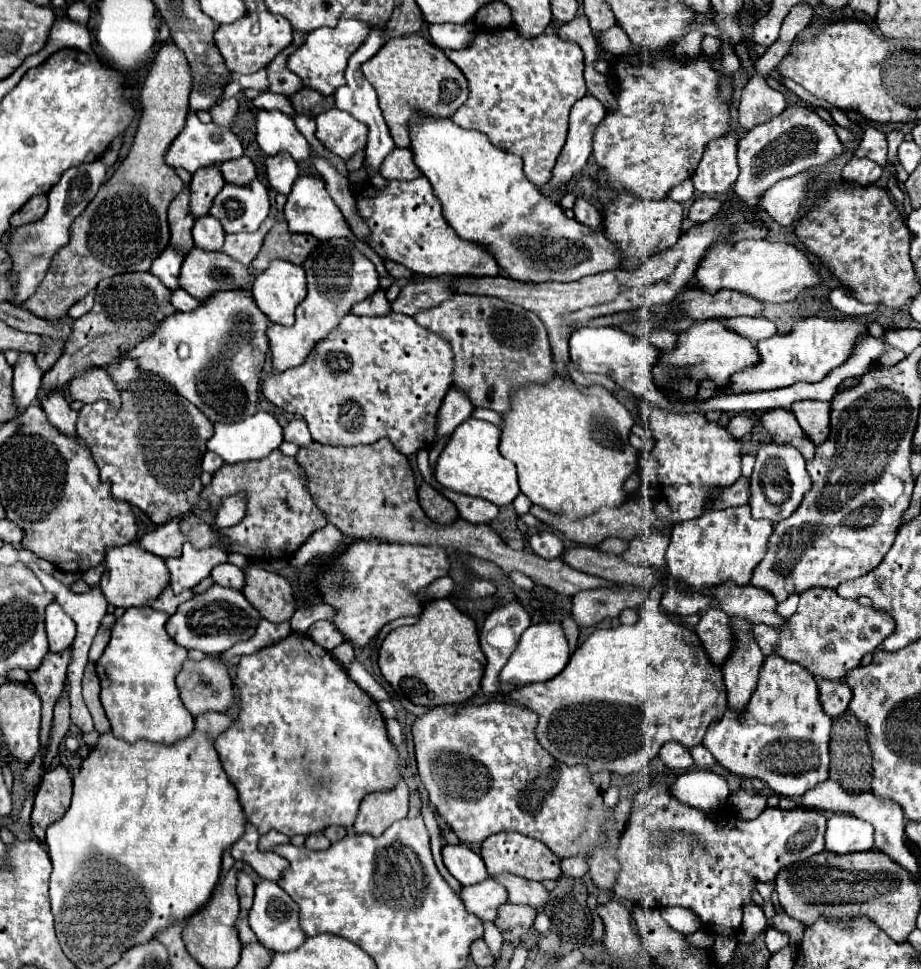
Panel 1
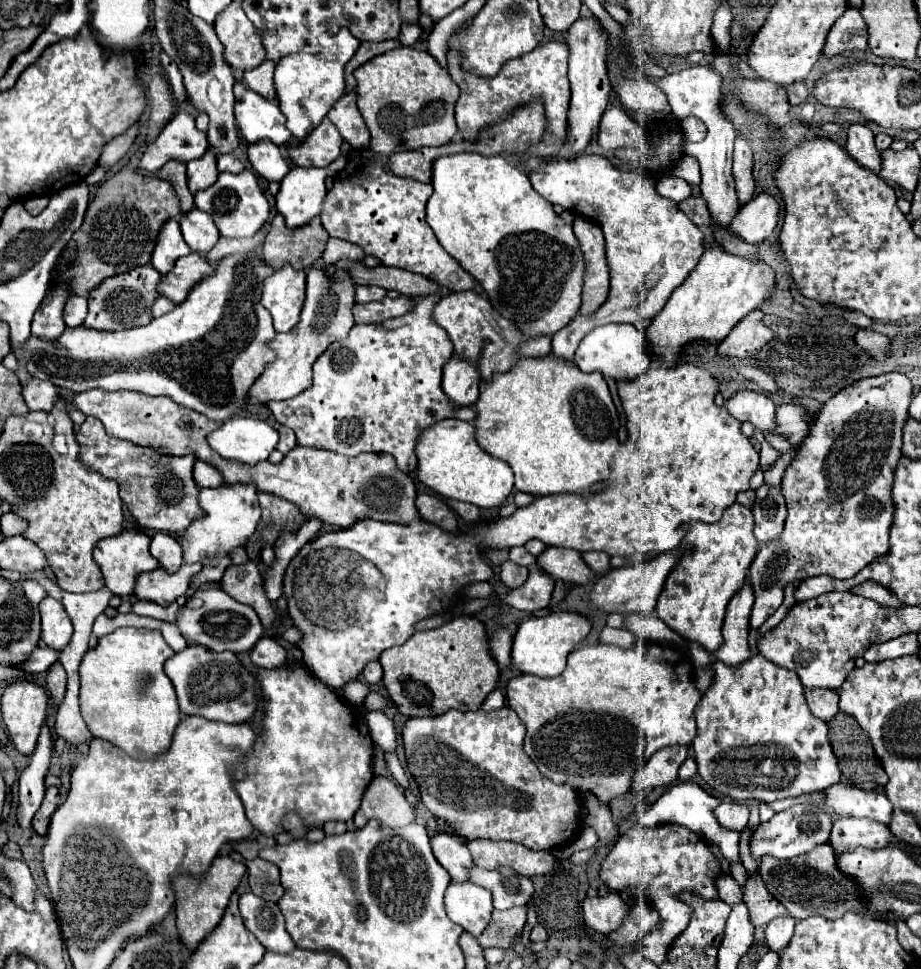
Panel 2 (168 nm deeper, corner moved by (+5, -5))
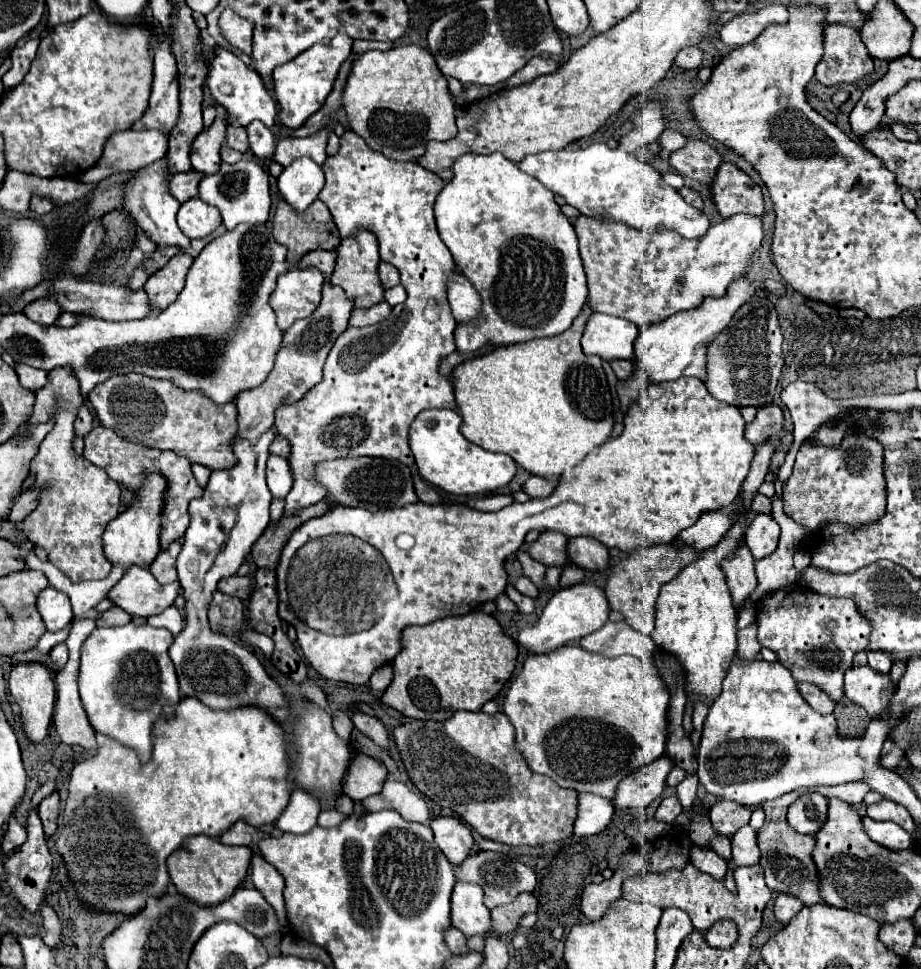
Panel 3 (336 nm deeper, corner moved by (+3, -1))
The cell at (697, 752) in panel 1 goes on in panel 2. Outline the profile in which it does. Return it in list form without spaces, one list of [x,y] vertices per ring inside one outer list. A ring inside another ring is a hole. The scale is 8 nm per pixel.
[[[688,758],[682,766],[680,766],[680,770],[678,770],[678,778],[680,780],[690,780],[694,774],[696,774],[696,762],[694,762],[694,758]]]

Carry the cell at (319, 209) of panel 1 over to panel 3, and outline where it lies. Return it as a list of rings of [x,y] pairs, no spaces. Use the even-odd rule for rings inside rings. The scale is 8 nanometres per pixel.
[[[298,158],[278,176],[278,190],[284,200],[296,210],[304,212],[324,188],[322,166],[308,158]]]

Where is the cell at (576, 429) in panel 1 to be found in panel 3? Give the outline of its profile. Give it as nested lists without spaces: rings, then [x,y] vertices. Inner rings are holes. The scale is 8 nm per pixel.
[[[586,304],[564,334],[502,346],[490,354],[458,364],[454,368],[454,394],[462,416],[462,434],[484,450],[508,454],[518,466],[540,478],[560,478],[564,472],[574,470],[592,450],[608,442],[614,418],[602,360],[598,356],[584,356],[580,348],[582,332],[592,314],[594,310]]]

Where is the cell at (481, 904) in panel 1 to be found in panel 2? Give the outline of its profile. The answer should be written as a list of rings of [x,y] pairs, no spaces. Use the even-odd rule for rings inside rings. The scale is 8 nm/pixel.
[[[452,882],[446,888],[446,912],[450,920],[460,924],[468,934],[480,936],[490,922],[492,896],[472,882]]]

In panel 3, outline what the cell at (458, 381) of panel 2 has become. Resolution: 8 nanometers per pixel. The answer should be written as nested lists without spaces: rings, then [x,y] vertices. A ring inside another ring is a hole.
[[[500,152],[488,154],[488,156],[464,154],[458,160],[454,160],[454,164],[452,164],[452,178],[446,182],[446,186],[440,190],[440,194],[436,198],[434,216],[436,216],[440,238],[448,246],[450,254],[454,256],[456,266],[476,286],[476,290],[480,292],[480,298],[482,298],[484,320],[478,320],[476,324],[458,324],[458,328],[454,332],[458,354],[476,354],[486,344],[516,344],[516,342],[528,342],[528,340],[534,340],[534,338],[550,338],[550,336],[566,332],[572,326],[574,318],[580,314],[580,310],[584,308],[586,298],[588,298],[584,267],[582,260],[580,260],[580,254],[578,254],[578,238],[576,238],[572,222],[560,212],[560,206],[554,202],[554,194],[548,188],[544,188],[536,178],[524,174],[512,160],[504,158]]]

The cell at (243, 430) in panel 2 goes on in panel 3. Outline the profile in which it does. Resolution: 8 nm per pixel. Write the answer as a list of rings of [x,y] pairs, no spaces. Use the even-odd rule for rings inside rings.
[[[274,430],[260,436],[256,444],[236,436],[234,454],[238,464],[228,470],[213,470],[202,498],[190,502],[190,526],[178,556],[178,580],[186,598],[186,628],[174,638],[170,658],[176,666],[182,696],[198,698],[212,710],[234,710],[240,706],[256,706],[266,710],[274,720],[290,716],[288,702],[280,686],[266,674],[258,658],[248,648],[228,636],[214,634],[208,626],[206,610],[220,578],[236,574],[242,560],[250,554],[252,544],[264,534],[270,520],[270,490],[266,486],[268,446]]]

